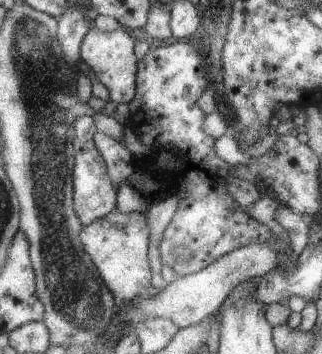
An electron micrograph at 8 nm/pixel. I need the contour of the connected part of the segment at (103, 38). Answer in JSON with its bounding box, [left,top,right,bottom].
[82,28,139,104]

